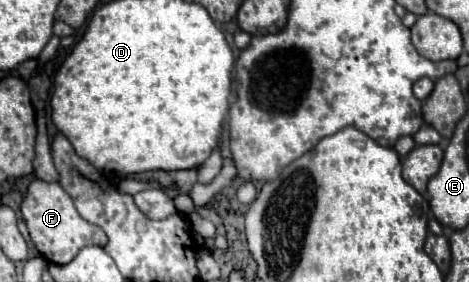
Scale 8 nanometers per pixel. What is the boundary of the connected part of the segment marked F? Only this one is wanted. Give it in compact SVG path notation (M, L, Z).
M37 178L31 180L27 194L21 202L21 214L27 224L33 248L39 254L43 254L45 260L49 260L51 264L71 262L77 256L77 252L85 246L105 246L107 244L105 232L99 226L79 216L73 204L73 198L61 188L59 182L43 182Z

